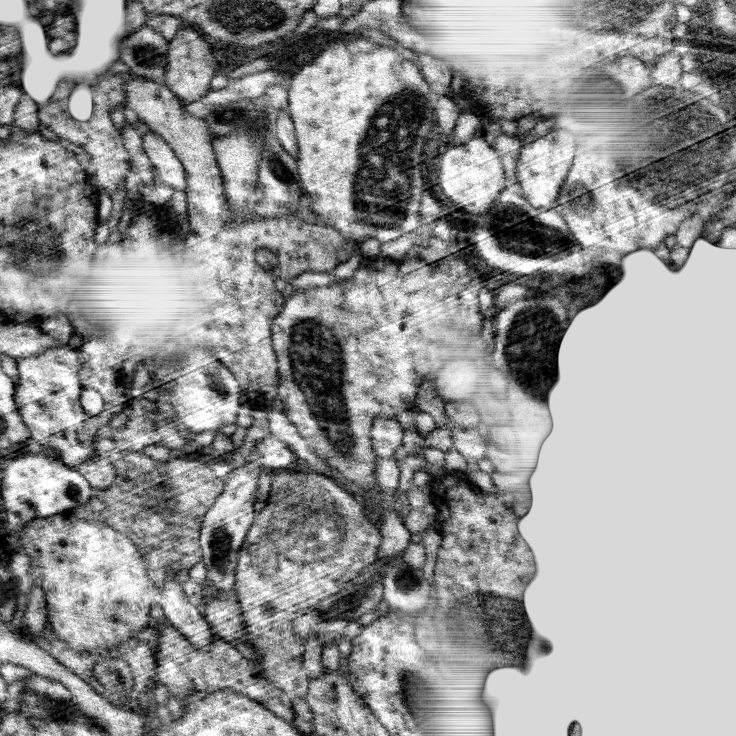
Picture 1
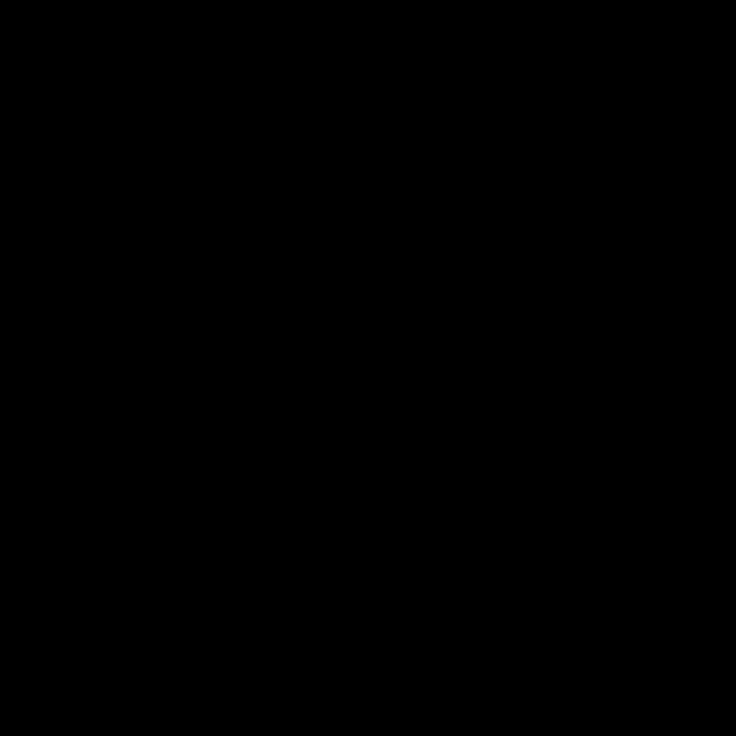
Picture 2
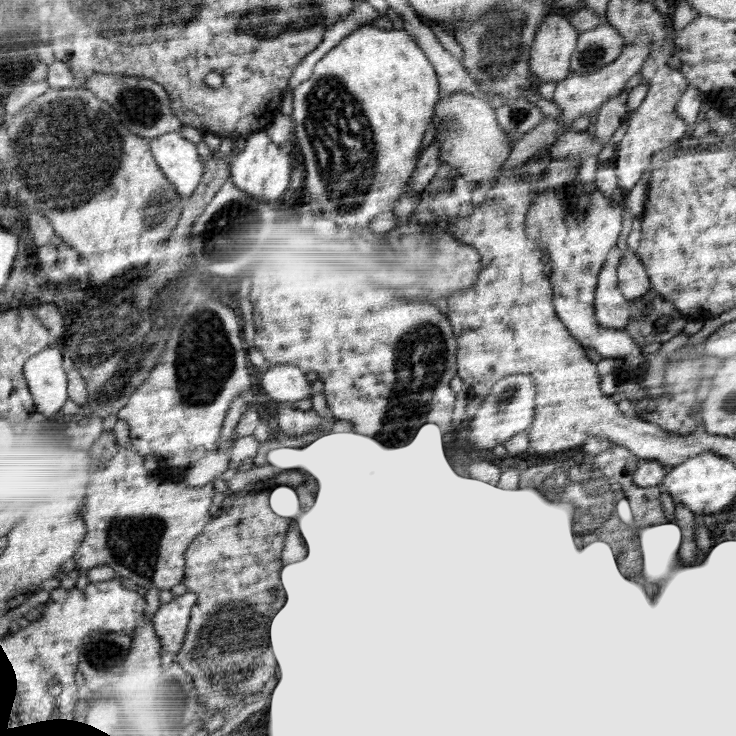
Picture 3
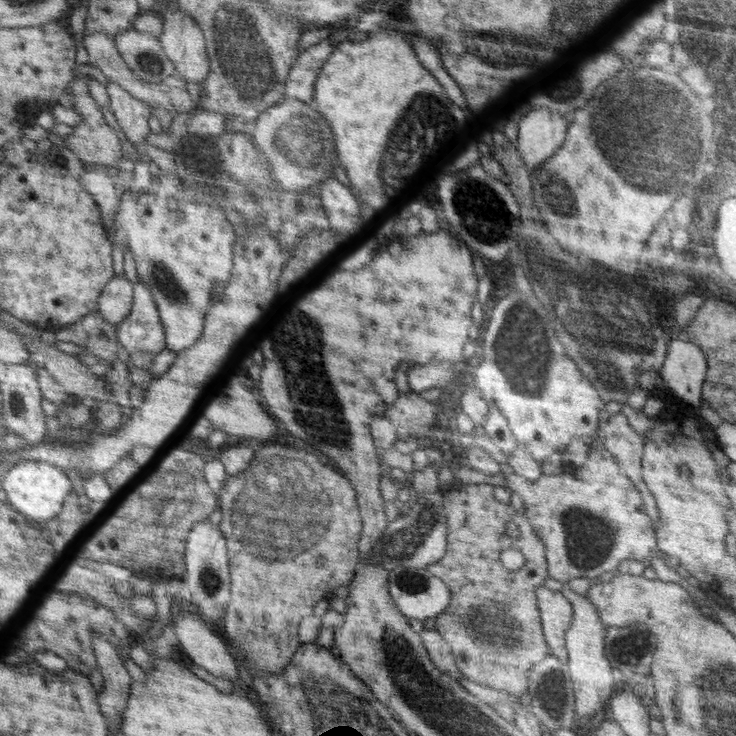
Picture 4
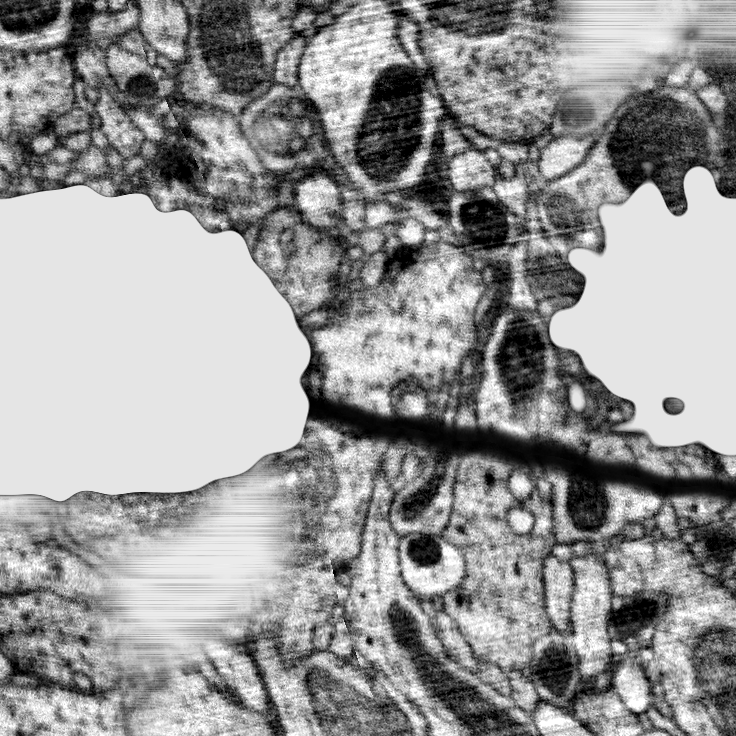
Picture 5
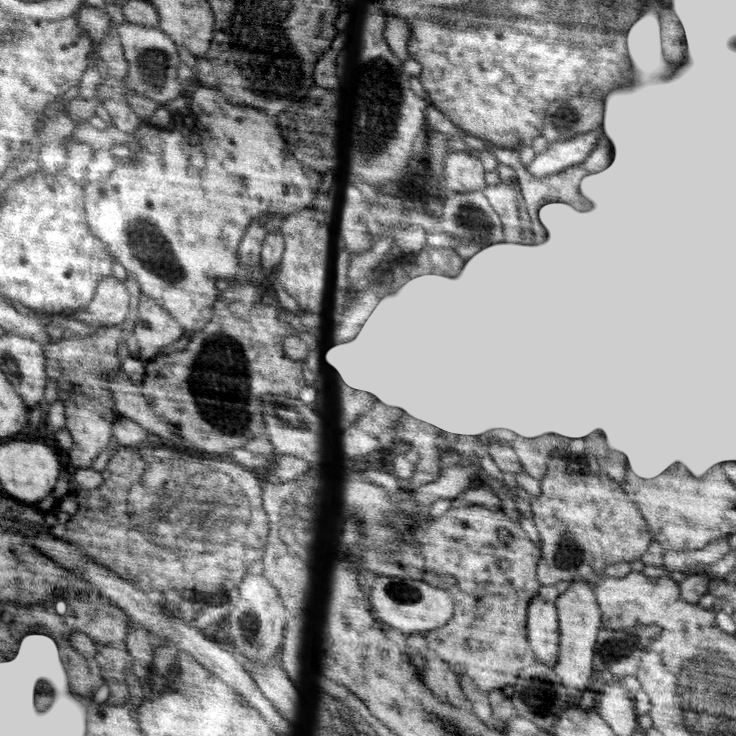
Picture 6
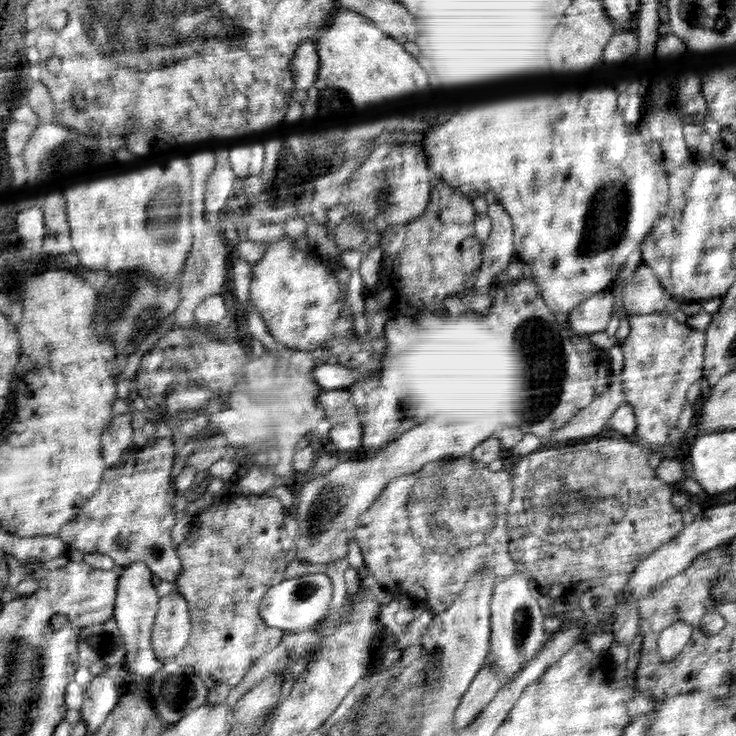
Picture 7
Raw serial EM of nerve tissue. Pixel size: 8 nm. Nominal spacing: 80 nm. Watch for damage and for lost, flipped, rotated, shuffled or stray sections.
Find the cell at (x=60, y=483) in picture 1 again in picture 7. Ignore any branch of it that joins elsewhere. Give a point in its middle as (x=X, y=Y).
(x=721, y=461)

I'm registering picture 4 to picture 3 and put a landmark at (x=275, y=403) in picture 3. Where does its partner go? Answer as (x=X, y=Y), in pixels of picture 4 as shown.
(x=452, y=394)

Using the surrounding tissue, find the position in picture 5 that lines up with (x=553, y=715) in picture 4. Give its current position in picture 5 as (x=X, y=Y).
(x=556, y=692)

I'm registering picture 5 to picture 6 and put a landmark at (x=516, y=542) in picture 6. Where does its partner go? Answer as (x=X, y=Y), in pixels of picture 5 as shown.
(x=532, y=493)

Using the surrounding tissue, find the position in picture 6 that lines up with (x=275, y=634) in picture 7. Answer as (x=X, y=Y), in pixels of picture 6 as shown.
(x=438, y=636)

